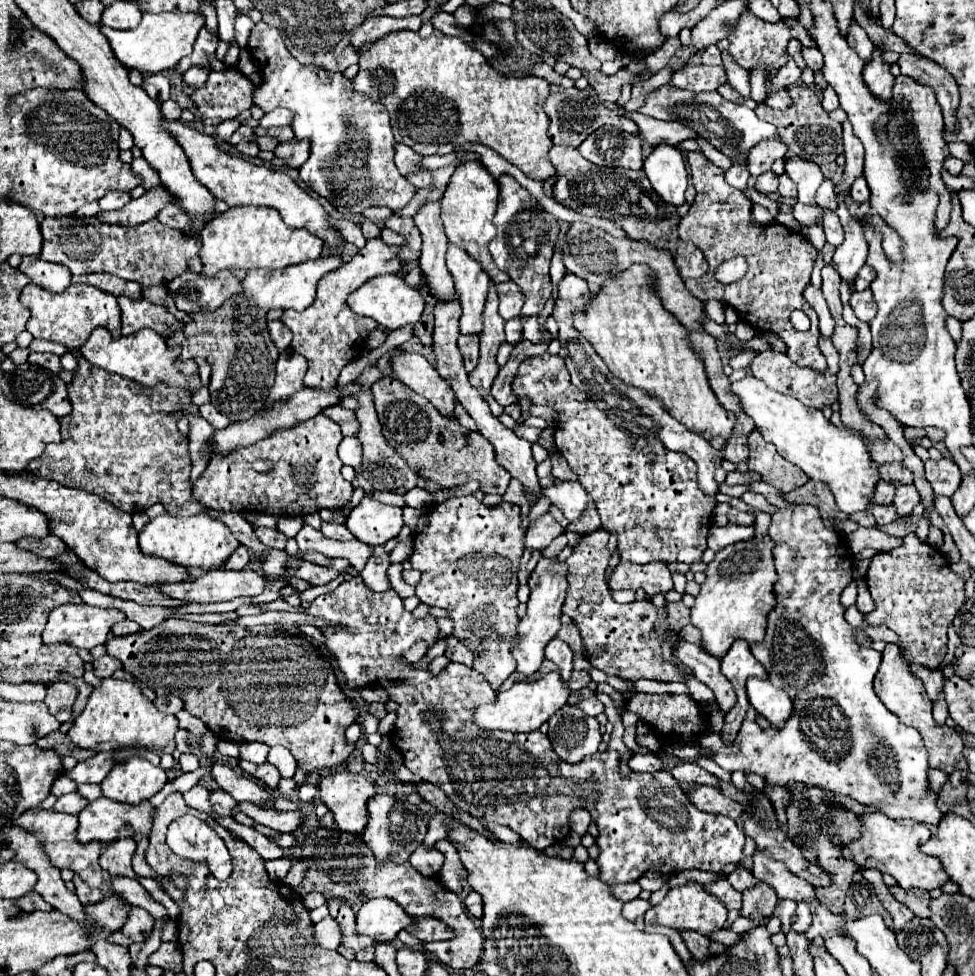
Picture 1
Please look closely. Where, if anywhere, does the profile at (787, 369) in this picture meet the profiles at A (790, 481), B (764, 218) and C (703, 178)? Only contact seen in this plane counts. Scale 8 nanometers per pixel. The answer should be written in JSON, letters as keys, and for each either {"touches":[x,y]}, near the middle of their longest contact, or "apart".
{"A":"apart","B":"apart","C":{"touches":[802,365]}}

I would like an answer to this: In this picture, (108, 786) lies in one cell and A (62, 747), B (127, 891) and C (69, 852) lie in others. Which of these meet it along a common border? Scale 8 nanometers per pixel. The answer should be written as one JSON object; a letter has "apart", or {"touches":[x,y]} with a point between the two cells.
{"A":"apart","B":"apart","C":"apart"}

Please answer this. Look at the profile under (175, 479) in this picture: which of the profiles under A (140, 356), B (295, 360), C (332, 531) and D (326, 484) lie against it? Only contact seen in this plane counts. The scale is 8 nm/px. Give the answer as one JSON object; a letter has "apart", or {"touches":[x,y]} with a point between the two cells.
{"A":{"touches":[127,378]},"B":"apart","C":"apart","D":{"touches":[197,499]}}

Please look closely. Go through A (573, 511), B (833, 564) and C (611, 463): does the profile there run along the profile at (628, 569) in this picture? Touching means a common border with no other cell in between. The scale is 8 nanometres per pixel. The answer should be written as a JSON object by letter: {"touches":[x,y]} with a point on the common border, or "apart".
{"A":"apart","B":"apart","C":{"touches":[643,563]}}

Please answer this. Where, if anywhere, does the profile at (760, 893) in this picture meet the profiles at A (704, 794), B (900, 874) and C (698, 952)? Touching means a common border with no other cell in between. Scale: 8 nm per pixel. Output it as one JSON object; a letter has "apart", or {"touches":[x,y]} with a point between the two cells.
{"A":"apart","B":"apart","C":"apart"}

